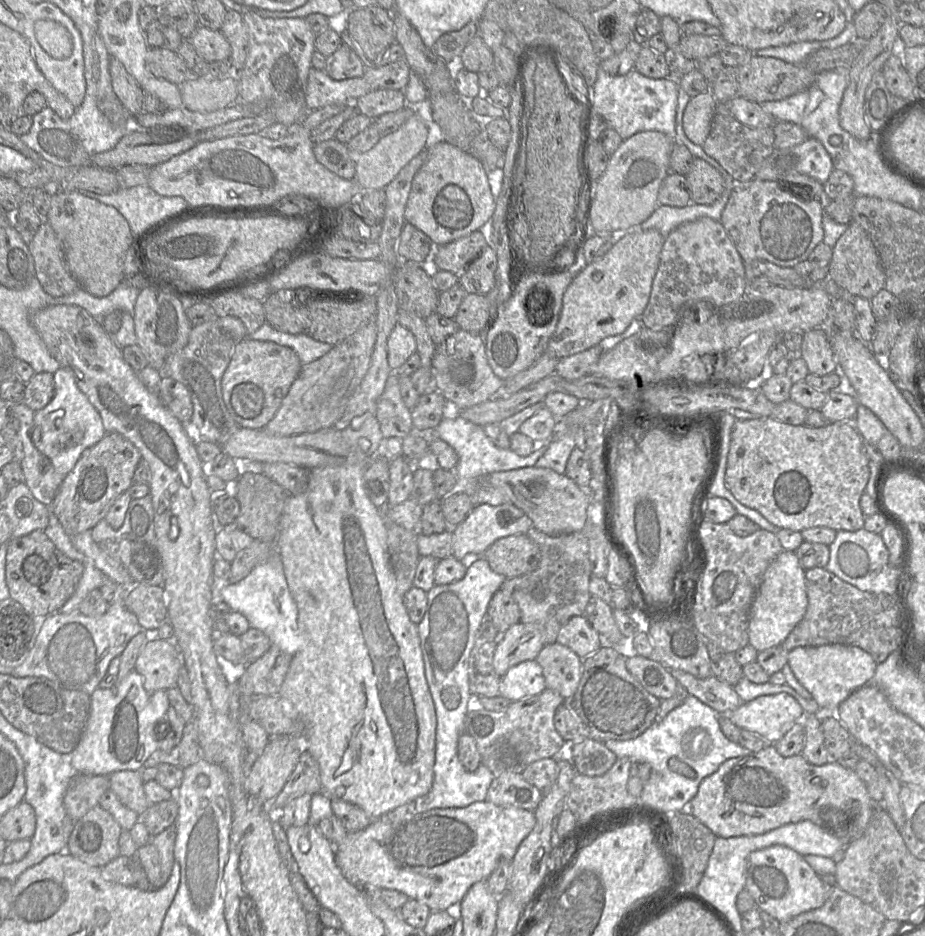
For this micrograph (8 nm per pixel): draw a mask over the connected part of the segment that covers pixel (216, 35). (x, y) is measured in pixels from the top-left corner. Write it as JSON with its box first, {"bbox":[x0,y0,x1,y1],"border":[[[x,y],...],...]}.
{"bbox":[190,26,231,63],"border":[[[199,26],[190,38],[196,53],[208,63],[229,60],[231,46],[221,30]]]}

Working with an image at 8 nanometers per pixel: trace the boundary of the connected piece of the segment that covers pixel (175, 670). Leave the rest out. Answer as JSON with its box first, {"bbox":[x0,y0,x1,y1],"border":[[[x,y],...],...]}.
{"bbox":[134,639,182,692],"border":[[[149,639],[142,647],[134,670],[142,676],[148,692],[176,687],[182,654],[173,640]]]}

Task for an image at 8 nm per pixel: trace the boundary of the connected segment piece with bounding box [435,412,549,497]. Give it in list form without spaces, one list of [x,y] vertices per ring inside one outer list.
[[[448,412],[435,428],[436,437],[448,443],[458,455],[458,463],[454,469],[457,476],[454,493],[467,493],[472,497],[472,491],[481,484],[485,476],[491,473],[535,466],[549,446],[549,440],[538,443],[537,449],[530,455],[520,456],[511,448],[497,447],[486,435],[482,426],[466,420],[459,413]]]

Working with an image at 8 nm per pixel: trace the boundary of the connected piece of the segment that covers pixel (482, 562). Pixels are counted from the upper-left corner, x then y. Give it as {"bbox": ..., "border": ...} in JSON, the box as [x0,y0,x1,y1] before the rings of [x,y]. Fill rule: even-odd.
{"bbox":[415,556,506,813],"border":[[[480,556],[469,560],[465,576],[461,580],[445,585],[435,585],[427,593],[427,607],[423,619],[418,624],[418,634],[425,676],[435,707],[437,727],[433,783],[427,794],[415,799],[416,813],[435,808],[464,808],[474,802],[486,801],[488,789],[495,779],[494,773],[482,763],[473,772],[465,770],[458,757],[458,740],[465,732],[465,719],[469,701],[472,698],[470,681],[477,674],[474,669],[477,633],[482,621],[487,616],[487,609],[493,595],[500,590],[506,579],[505,576],[495,573],[487,560]]]}

